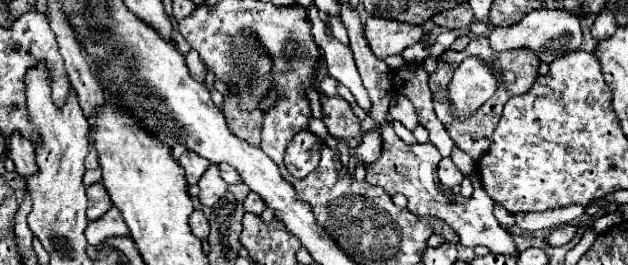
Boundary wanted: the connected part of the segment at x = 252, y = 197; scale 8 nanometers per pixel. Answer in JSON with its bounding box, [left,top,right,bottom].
[243,191,265,215]

